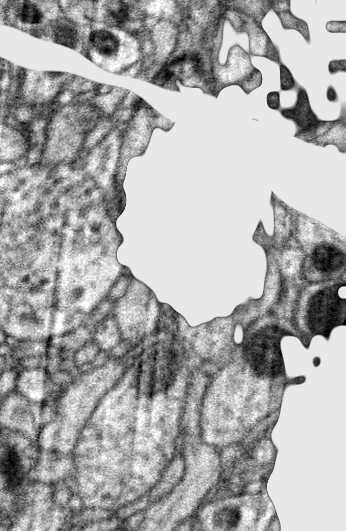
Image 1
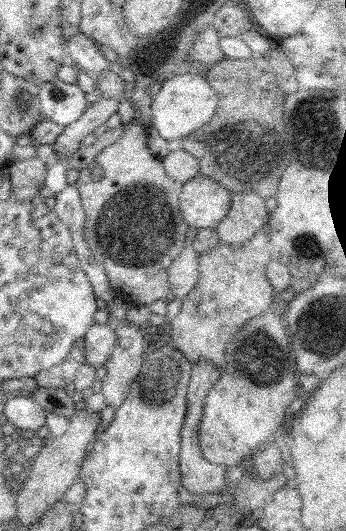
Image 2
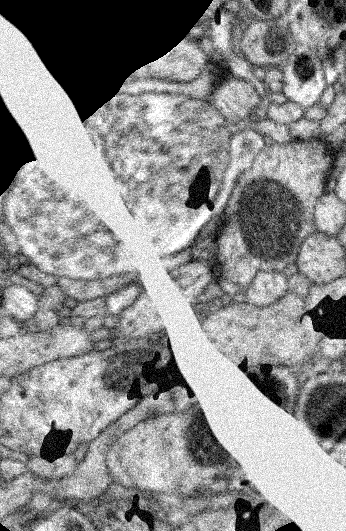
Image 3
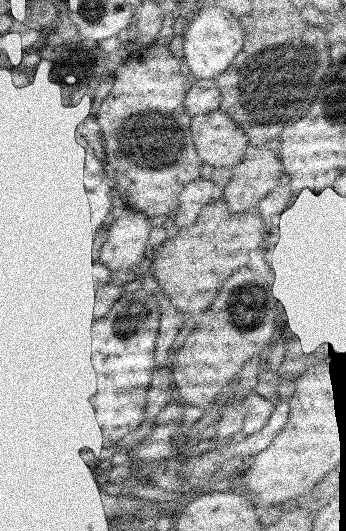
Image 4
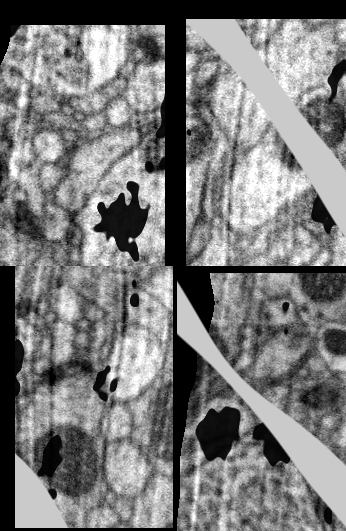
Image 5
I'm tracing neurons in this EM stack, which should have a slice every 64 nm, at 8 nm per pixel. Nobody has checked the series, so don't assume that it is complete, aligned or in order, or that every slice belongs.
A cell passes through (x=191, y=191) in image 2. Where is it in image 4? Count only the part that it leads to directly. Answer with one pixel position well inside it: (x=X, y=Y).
(x=219, y=141)

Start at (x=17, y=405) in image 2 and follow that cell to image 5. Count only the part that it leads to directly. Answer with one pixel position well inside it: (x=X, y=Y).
(x=49, y=144)

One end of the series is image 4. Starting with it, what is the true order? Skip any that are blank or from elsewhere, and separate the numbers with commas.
4, 5, 1, 3, 2

